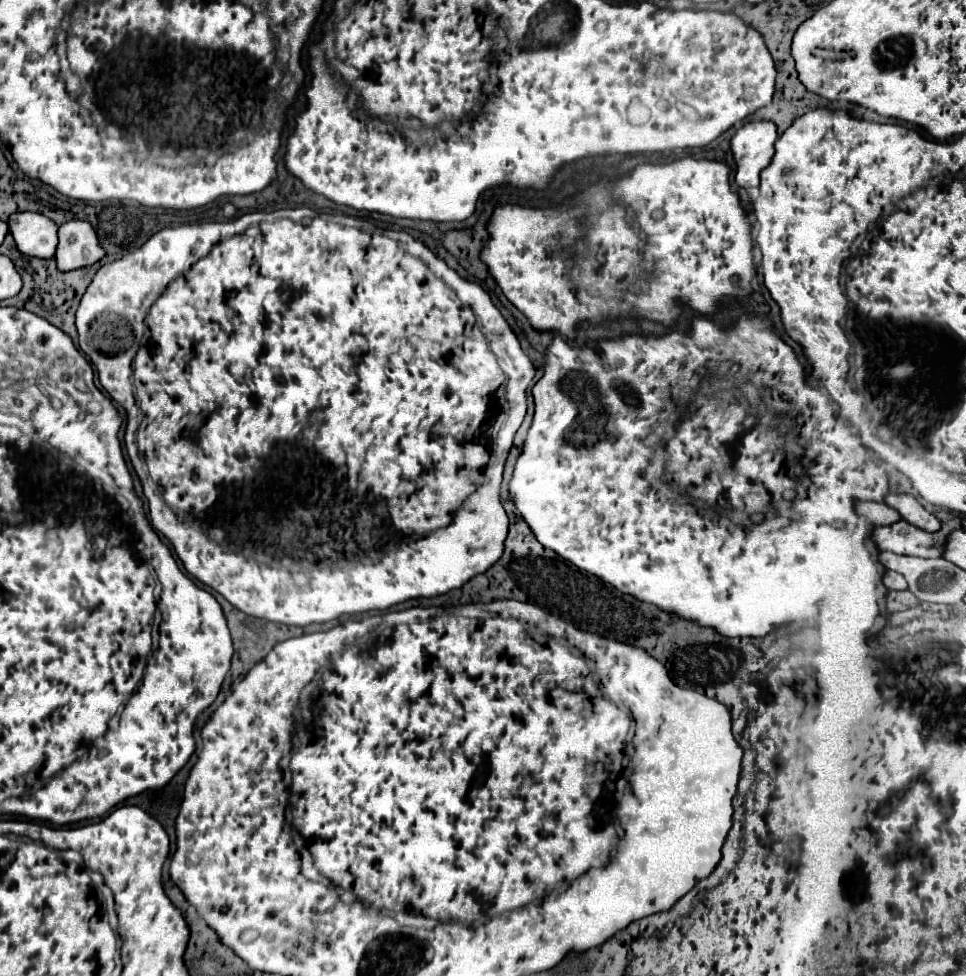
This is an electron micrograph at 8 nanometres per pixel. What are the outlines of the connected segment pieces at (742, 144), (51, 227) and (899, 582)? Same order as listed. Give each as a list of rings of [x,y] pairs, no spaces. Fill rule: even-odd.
[[[748,122],[730,140],[730,150],[736,162],[736,184],[752,188],[760,182],[760,172],[774,156],[776,126],[772,122]]]
[[[16,212],[8,220],[16,246],[26,256],[52,258],[58,244],[58,226],[38,212]]]
[[[890,570],[884,574],[882,582],[884,582],[884,586],[886,586],[888,590],[906,590],[906,588],[908,588],[906,580],[904,580],[900,574],[896,574],[896,572],[890,572]]]

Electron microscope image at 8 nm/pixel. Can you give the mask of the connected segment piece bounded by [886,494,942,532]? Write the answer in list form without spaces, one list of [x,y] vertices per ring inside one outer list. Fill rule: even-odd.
[[[888,494],[886,504],[896,508],[906,522],[910,522],[926,532],[936,532],[942,526],[940,520],[932,512],[922,508],[922,504],[912,494]]]

